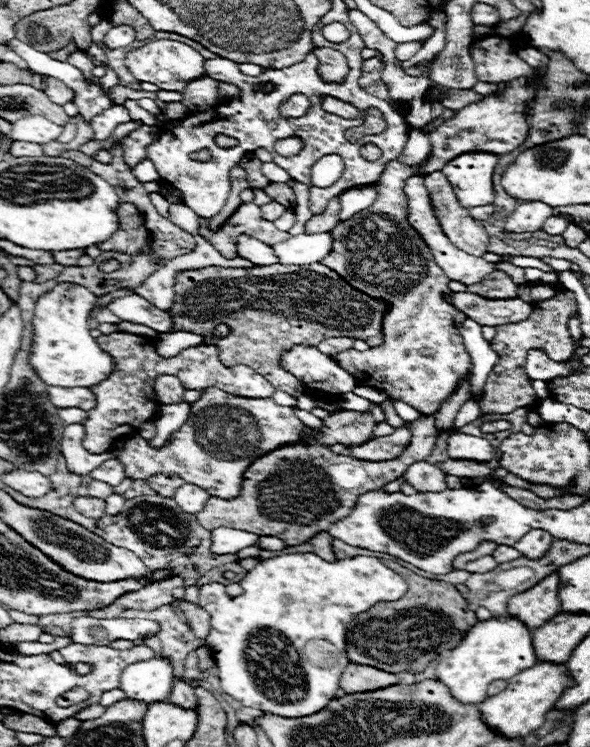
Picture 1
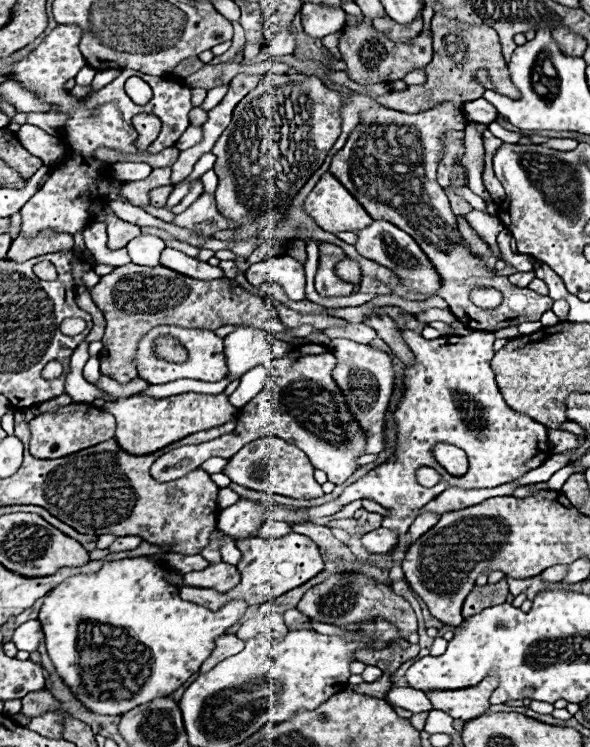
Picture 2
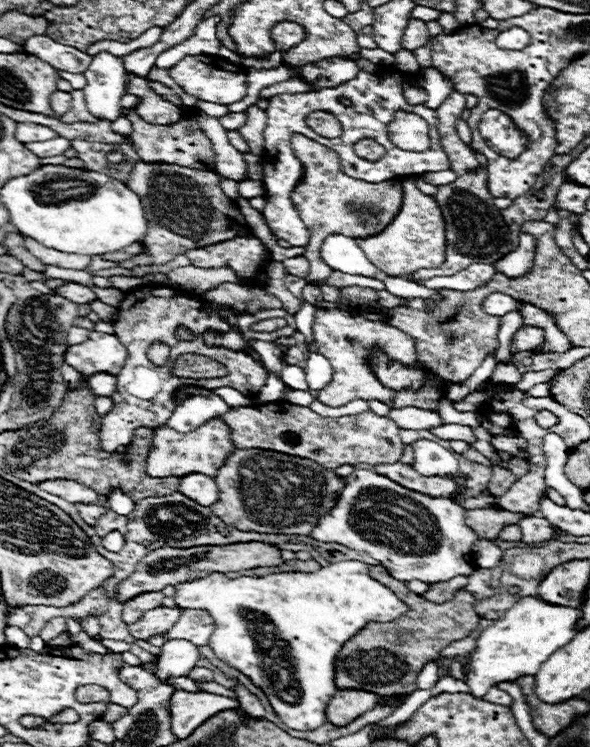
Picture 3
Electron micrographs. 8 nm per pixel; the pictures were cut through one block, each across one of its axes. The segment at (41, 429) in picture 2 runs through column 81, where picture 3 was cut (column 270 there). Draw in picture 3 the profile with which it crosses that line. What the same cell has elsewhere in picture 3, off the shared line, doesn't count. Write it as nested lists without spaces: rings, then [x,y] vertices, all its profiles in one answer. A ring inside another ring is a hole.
[[[274,402],[254,408],[230,410],[222,414],[220,420],[226,420],[236,448],[260,448],[290,456],[302,456],[330,470],[336,470],[344,464],[394,464],[400,462],[404,450],[404,444],[400,440],[400,428],[390,418],[376,416],[372,412],[346,418],[322,418],[310,408]]]

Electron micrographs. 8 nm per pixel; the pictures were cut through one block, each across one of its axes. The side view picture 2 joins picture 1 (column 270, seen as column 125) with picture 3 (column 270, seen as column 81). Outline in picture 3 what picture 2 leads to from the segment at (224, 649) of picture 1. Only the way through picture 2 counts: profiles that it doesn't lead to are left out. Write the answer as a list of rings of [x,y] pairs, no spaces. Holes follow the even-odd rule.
[[[344,560],[320,568],[318,572],[280,572],[270,576],[240,576],[236,580],[224,574],[210,574],[206,578],[182,582],[176,588],[176,604],[180,608],[198,608],[214,616],[214,636],[210,648],[230,666],[244,672],[256,686],[264,690],[278,718],[292,730],[316,730],[326,722],[326,706],[334,696],[334,658],[342,644],[360,632],[368,622],[396,620],[406,612],[402,604],[386,586],[370,578],[370,566],[358,560]]]

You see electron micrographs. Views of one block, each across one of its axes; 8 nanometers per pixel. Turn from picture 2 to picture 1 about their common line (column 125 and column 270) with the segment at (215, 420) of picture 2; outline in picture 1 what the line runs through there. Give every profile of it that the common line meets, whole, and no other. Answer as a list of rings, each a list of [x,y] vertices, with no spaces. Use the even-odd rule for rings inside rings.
[[[206,388],[202,398],[198,402],[192,404],[192,414],[190,420],[170,436],[168,444],[162,448],[152,448],[148,441],[142,439],[138,434],[130,436],[122,449],[118,460],[124,466],[124,472],[130,480],[146,480],[154,474],[162,474],[162,472],[172,472],[180,478],[184,478],[190,484],[196,484],[200,488],[204,488],[210,496],[218,496],[218,498],[236,498],[240,494],[240,486],[242,486],[242,474],[246,472],[246,468],[260,456],[264,456],[266,452],[270,452],[272,448],[278,448],[282,444],[296,444],[296,442],[304,442],[300,440],[300,430],[302,430],[302,422],[296,418],[296,414],[292,412],[292,408],[288,406],[278,406],[272,398],[258,398],[258,400],[250,400],[250,398],[242,398],[242,396],[234,396],[228,394],[224,390],[218,388]]]

